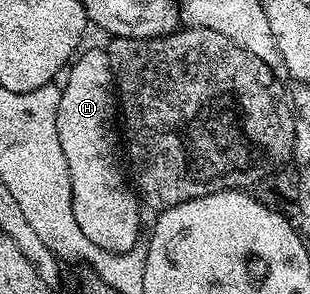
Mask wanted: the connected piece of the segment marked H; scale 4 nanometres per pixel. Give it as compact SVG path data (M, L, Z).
M104 48L87 49L76 54L67 69L67 83L60 86L57 112L59 147L63 147L69 168L75 223L79 223L83 235L100 249L114 255L129 255L134 252L137 236L141 233L142 206L127 180L126 170L125 173L121 170L122 154L121 157L117 154L119 109L115 104L108 52Z

